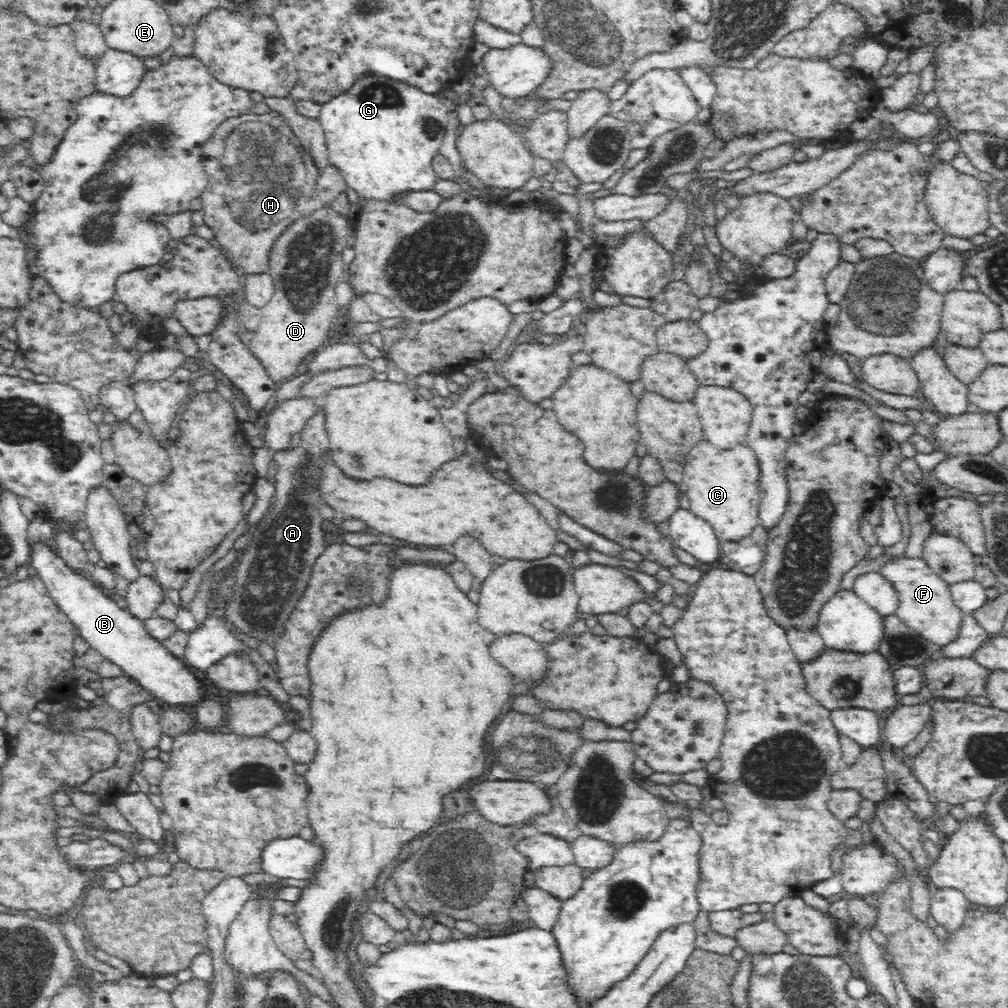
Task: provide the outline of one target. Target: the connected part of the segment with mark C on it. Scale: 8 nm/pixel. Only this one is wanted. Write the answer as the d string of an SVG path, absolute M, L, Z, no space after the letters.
M704 438L690 449L680 487L690 500L689 509L712 526L720 542L738 542L754 534L752 530L760 525L758 460L746 444L718 454L712 452L712 446Z

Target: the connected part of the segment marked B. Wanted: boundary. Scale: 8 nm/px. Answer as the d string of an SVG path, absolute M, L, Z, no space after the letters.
M48 542L30 546L30 550L32 558L29 563L36 569L37 578L46 584L48 595L73 623L76 634L89 644L89 648L97 650L104 658L120 666L129 679L164 703L183 708L193 707L200 698L206 696L201 682L185 663L164 648L161 641L150 637L144 622L131 616L117 598L106 596L81 571L70 569L54 553Z

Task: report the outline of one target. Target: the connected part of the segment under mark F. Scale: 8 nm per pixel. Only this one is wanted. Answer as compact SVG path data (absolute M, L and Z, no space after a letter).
M897 556L880 566L879 574L892 584L898 605L895 616L909 628L916 630L924 638L940 646L958 638L964 614L954 605L950 586L936 575L922 558Z

